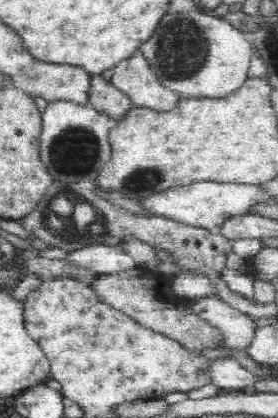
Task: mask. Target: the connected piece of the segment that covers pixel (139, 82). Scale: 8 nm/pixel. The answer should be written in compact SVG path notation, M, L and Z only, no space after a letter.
M140 49L112 71L112 85L130 98L133 107L169 112L180 103L181 96L159 81Z

